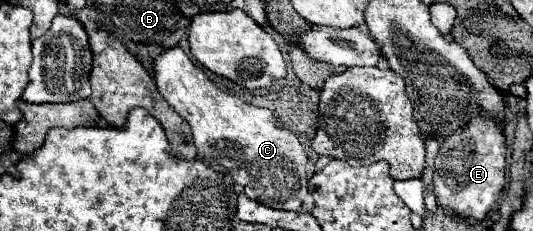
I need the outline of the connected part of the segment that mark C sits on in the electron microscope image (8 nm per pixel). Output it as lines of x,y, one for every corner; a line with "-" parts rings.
180,46
160,54
154,62
154,70
160,94
172,110
190,124
198,158
210,164
210,168
214,166
216,172
230,176
234,184
244,188
248,198
264,206
290,212
312,212
314,200
308,192
308,180
314,174
314,164
298,138
276,122
272,110
250,106
238,96
216,88

